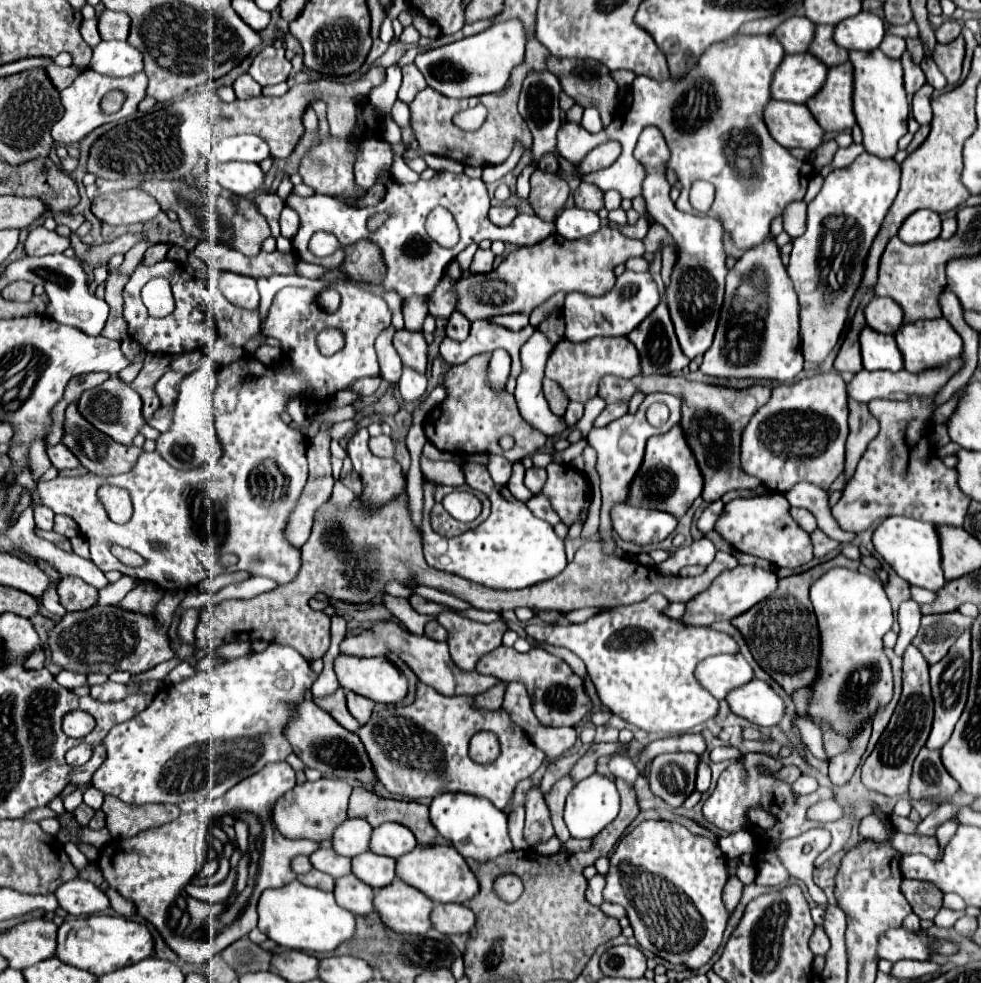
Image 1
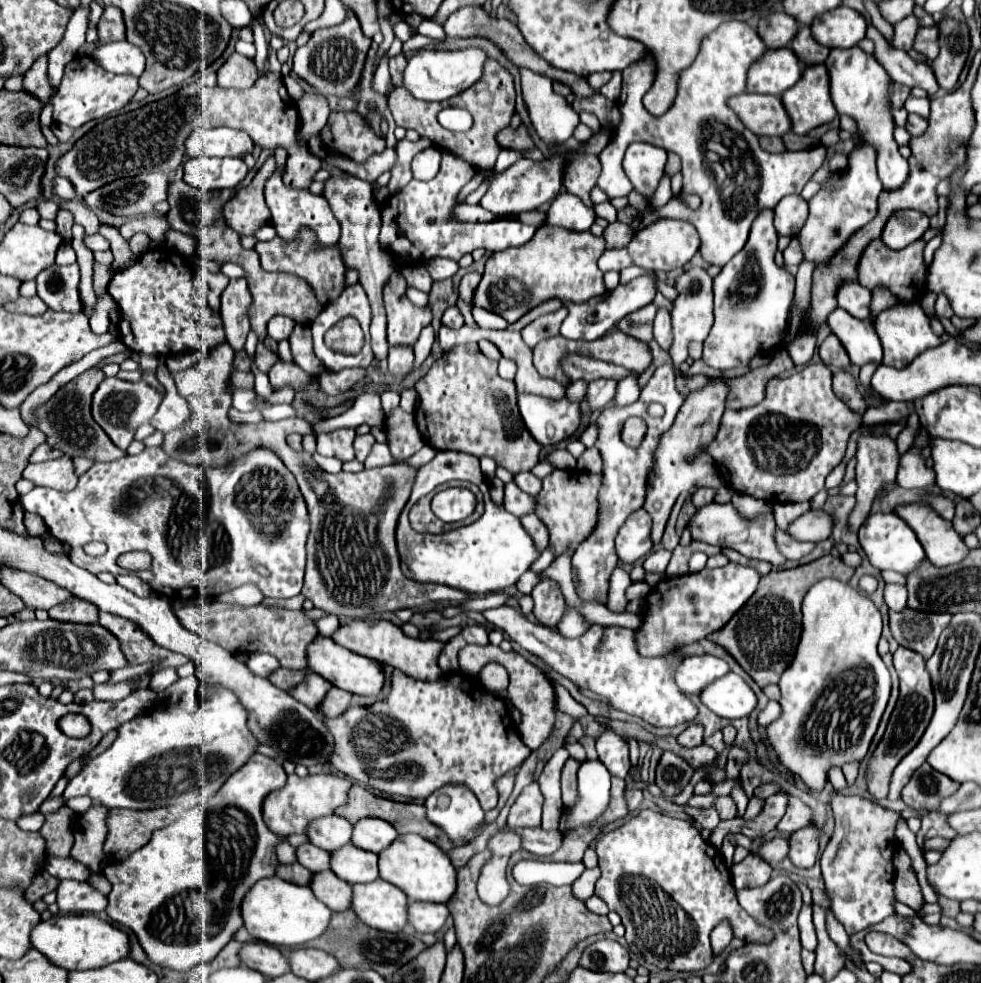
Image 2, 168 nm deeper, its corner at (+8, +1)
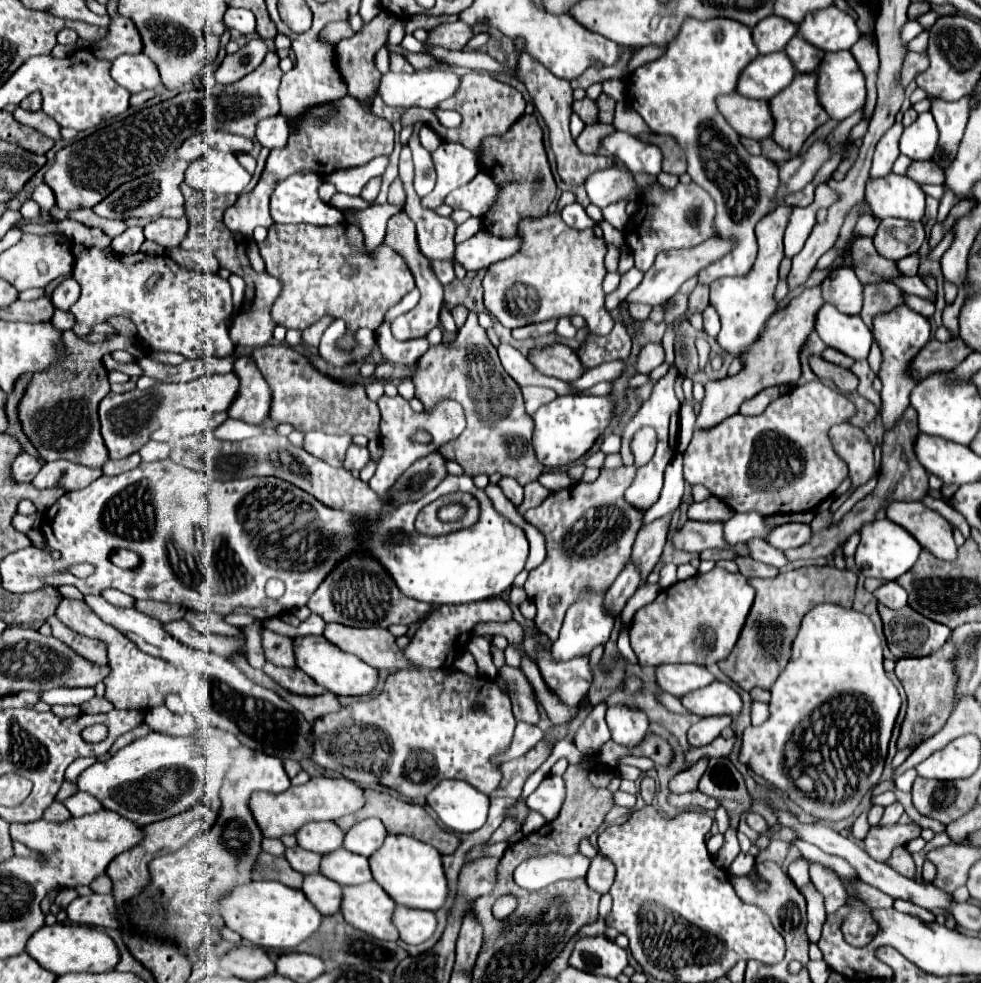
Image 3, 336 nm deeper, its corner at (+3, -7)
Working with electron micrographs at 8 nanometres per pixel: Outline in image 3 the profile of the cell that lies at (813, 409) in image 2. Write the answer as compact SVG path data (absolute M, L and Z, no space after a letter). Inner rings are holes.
M812 380L792 388L788 394L776 398L760 416L734 414L714 430L694 434L684 452L684 480L688 484L706 486L716 498L728 504L734 512L756 510L764 516L810 512L820 502L832 496L840 482L848 476L848 466L834 452L830 428L834 424L850 422L856 416L856 406L850 398L826 384Z

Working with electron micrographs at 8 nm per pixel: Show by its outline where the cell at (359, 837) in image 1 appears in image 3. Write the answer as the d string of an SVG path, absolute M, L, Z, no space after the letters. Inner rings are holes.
M312 822L298 830L298 842L302 848L318 854L330 854L342 848L346 832L334 822Z

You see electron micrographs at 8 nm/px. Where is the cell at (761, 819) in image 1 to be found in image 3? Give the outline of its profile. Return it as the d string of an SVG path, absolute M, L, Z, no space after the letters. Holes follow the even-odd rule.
M728 826L728 830L724 834L724 846L718 850L714 860L718 862L718 866L728 868L732 864L732 860L738 856L738 852L740 852L740 846L738 846L738 840L736 840L736 830L732 826Z

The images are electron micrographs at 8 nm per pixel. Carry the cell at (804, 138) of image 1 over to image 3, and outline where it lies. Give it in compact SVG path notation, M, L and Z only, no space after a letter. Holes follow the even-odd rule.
M726 94L718 98L718 110L744 138L762 140L770 138L774 132L774 116L768 102L752 100L740 94Z

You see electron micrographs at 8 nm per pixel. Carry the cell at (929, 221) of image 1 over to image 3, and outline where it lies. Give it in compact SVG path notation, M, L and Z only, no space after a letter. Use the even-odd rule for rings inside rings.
M886 218L880 222L874 246L880 256L888 260L900 260L908 254L914 254L920 250L924 242L924 224L922 222L910 222L900 218Z

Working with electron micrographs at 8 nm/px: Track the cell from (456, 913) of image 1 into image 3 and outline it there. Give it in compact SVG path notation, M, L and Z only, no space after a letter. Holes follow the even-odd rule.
M398 906L394 912L394 924L398 926L400 938L406 944L422 944L436 930L436 916L430 910L412 910Z

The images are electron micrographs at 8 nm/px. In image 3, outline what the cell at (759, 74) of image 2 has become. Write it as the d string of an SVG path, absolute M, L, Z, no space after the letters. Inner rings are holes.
M786 52L760 54L742 72L742 78L738 82L738 94L746 98L770 100L786 86L790 86L794 76L796 70Z

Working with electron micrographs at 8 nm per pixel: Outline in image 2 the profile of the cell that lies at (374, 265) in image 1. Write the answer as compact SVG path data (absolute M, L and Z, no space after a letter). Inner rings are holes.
M343 174L343 176L333 176L331 180L325 182L325 194L323 194L333 210L333 214L337 216L339 224L341 224L341 238L339 238L339 246L343 252L343 260L347 268L355 268L359 270L359 282L363 286L363 290L369 296L371 302L371 348L375 354L375 360L383 360L387 358L387 322L385 322L385 308L383 308L383 284L385 280L391 276L391 272L395 270L391 264L391 256L383 254L379 250L379 230L381 230L381 216L379 216L379 208L373 202L373 194L371 194L371 184Z

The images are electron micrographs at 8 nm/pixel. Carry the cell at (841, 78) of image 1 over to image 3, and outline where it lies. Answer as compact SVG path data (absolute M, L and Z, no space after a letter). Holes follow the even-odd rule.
M798 74L798 78L794 80L794 86L788 86L786 90L782 90L782 94L774 96L770 100L770 110L774 114L774 122L776 122L776 128L774 128L774 134L772 138L786 150L790 150L792 154L794 152L800 152L802 144L806 142L806 138L818 128L822 126L824 122L830 120L830 116L826 114L826 110L822 108L820 100L818 100L818 92L816 92L816 86L818 86L818 74Z

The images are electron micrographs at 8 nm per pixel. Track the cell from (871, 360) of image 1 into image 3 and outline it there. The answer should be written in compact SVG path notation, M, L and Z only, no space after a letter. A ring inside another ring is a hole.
M824 304L816 318L816 332L826 342L854 360L864 360L870 352L872 332L866 328L860 316L848 316L834 306Z

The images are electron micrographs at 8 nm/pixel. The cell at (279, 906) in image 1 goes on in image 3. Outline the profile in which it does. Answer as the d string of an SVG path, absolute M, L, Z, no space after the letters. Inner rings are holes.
M250 882L246 886L236 886L222 898L220 914L230 930L262 948L296 948L322 924L322 914L308 902L302 890L290 890L278 882Z

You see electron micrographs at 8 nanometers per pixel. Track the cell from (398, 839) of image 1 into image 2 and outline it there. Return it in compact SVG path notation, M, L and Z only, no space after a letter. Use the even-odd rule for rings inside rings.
M363 818L361 822L353 824L351 844L379 854L393 842L393 838L397 838L397 830L393 830L389 822L381 822L381 818Z

